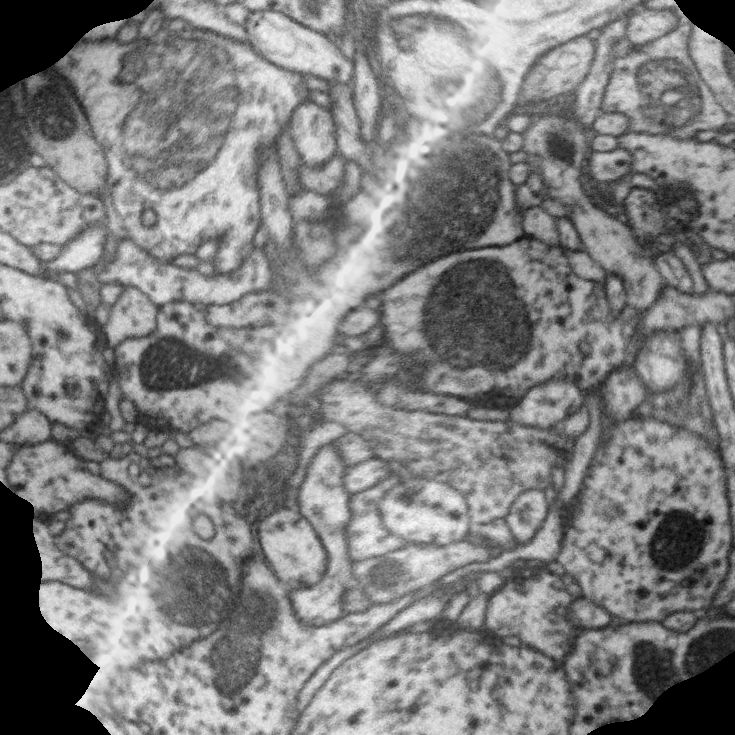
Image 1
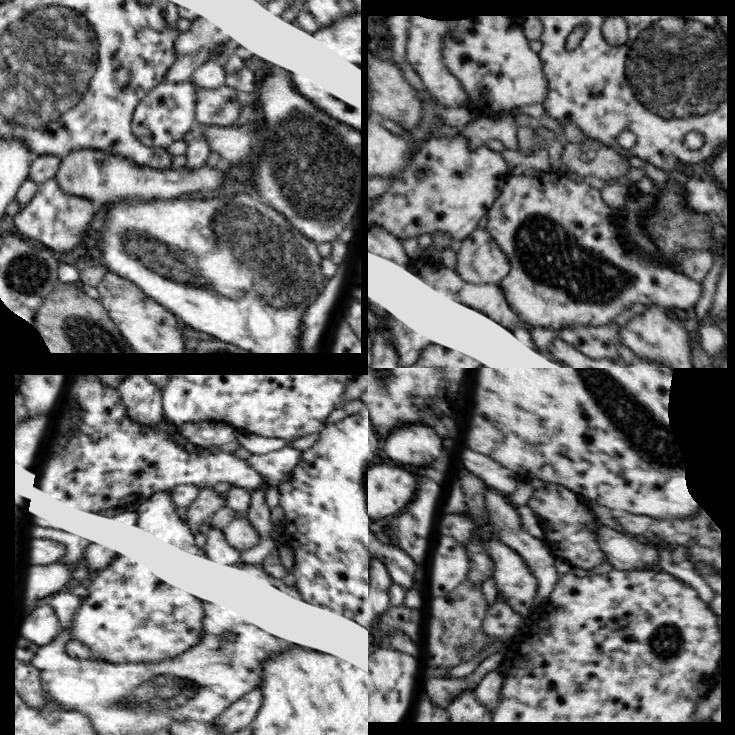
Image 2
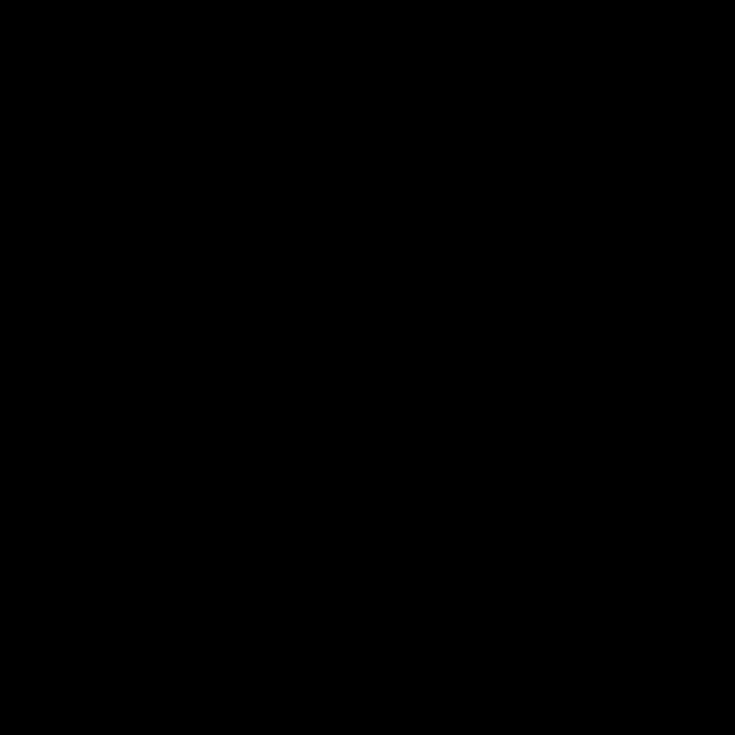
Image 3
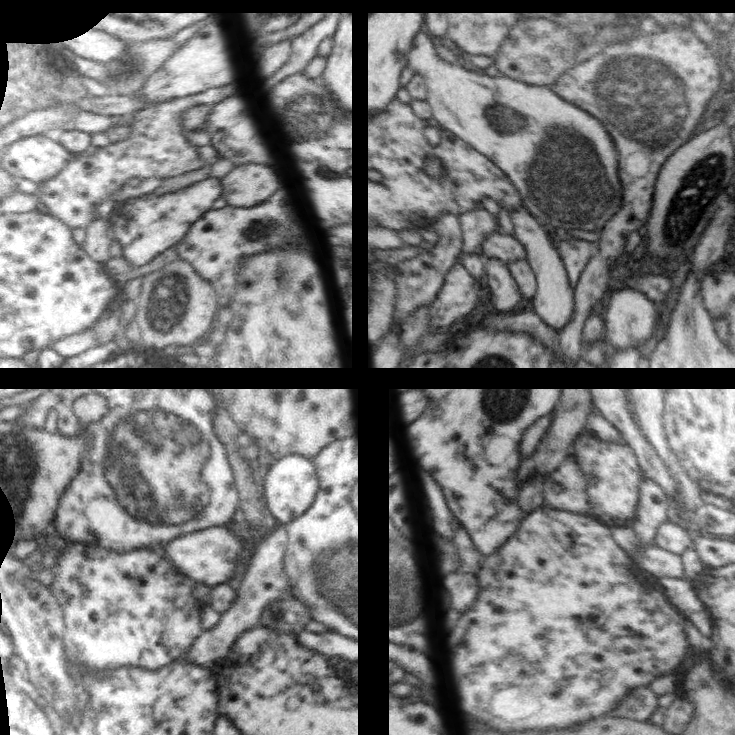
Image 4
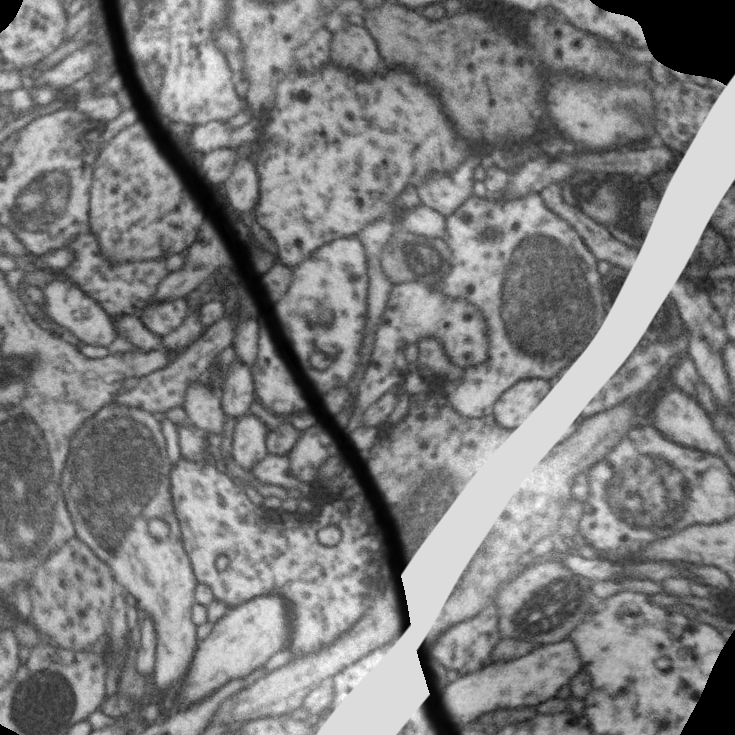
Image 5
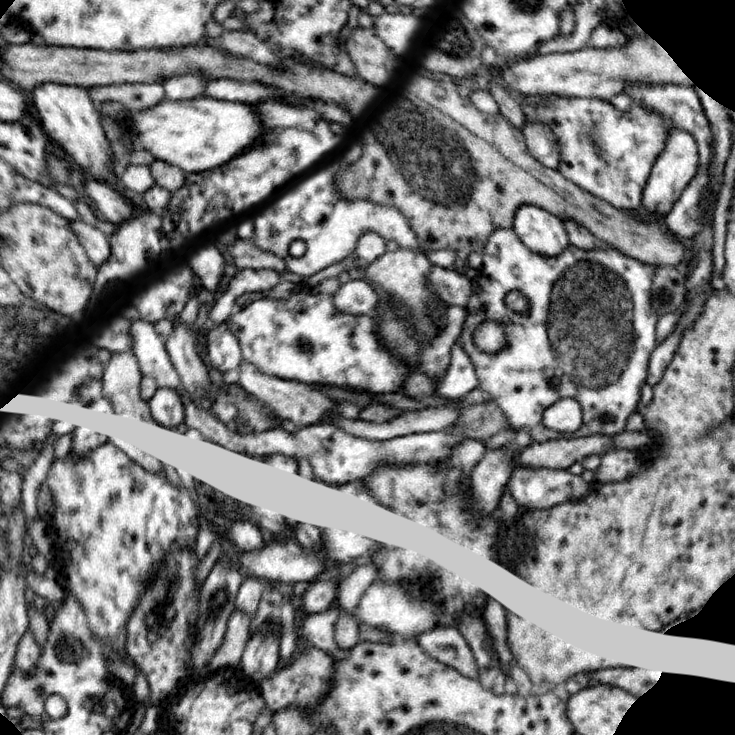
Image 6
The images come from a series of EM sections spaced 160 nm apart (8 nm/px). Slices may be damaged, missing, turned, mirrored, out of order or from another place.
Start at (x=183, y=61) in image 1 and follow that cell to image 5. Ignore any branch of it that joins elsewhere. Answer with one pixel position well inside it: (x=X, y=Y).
(x=329, y=588)

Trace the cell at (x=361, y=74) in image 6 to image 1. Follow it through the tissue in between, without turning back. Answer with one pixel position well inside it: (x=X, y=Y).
(x=135, y=313)

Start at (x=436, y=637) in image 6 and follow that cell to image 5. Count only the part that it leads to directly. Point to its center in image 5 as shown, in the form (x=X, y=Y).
(x=316, y=51)

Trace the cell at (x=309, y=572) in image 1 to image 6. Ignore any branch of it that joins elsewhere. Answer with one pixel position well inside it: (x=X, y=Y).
(x=541, y=232)

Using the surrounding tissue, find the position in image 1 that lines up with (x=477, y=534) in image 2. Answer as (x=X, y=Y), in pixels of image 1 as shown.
(x=454, y=554)

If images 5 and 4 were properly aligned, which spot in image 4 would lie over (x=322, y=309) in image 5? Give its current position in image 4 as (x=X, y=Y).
(x=483, y=465)

